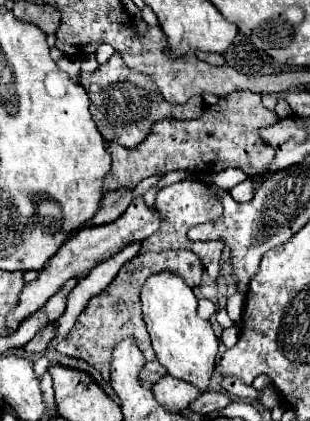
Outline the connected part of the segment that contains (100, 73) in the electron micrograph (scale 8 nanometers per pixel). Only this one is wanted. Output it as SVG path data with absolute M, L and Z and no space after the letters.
M115 53L105 65L99 65L93 73L81 73L79 83L91 99L89 111L103 139L127 149L137 147L149 135L151 125L157 123L157 119L197 119L203 113L203 101L187 101L185 105L171 105L163 101L155 83L147 75L127 69L119 53Z

